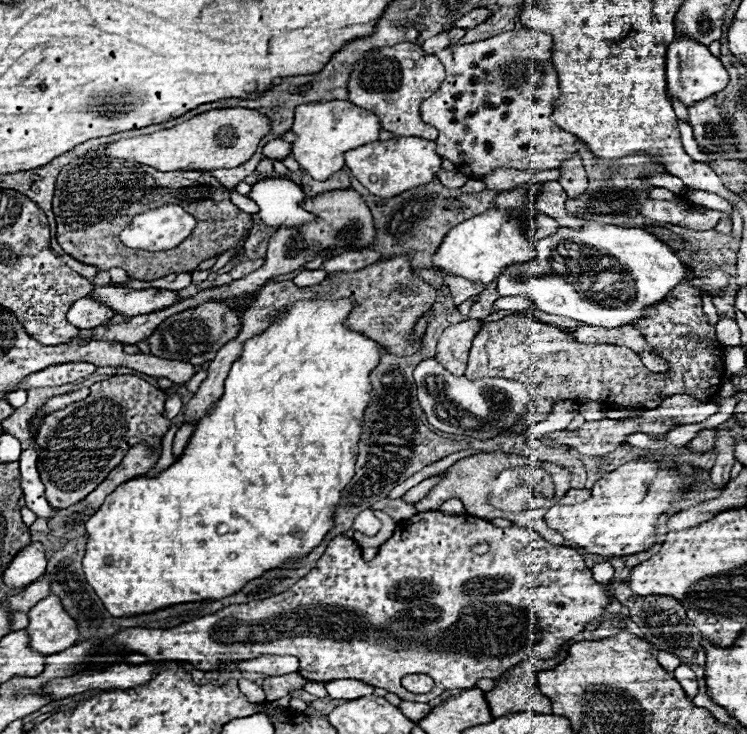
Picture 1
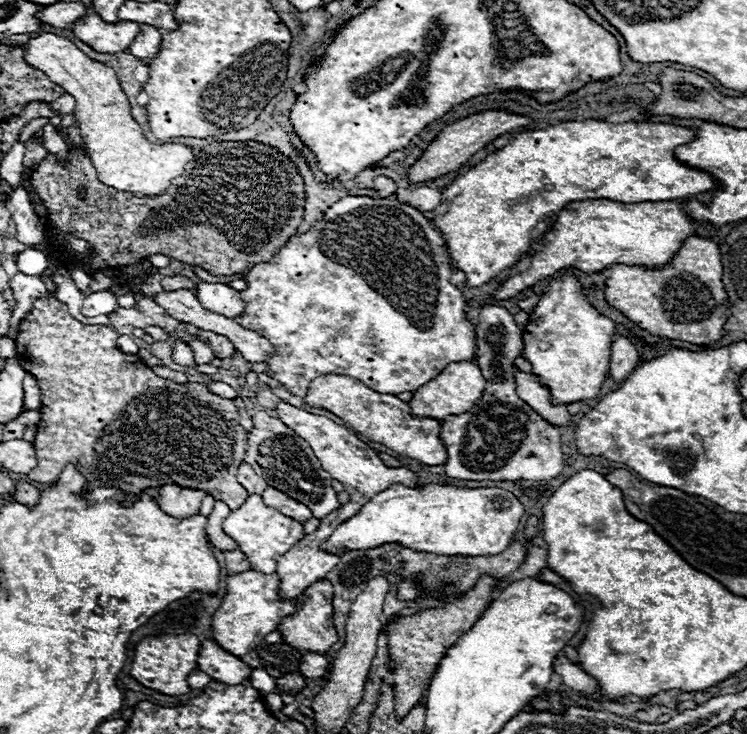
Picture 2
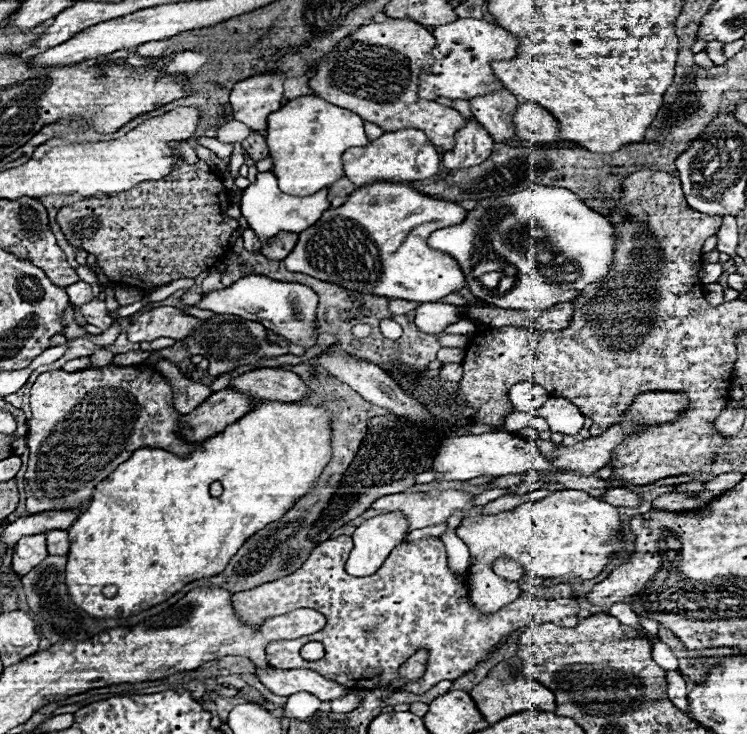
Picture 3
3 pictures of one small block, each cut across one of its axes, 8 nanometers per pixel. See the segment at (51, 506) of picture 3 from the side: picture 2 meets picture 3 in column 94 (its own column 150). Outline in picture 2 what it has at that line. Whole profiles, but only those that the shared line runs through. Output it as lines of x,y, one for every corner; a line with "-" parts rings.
36,298
32,302
32,308
28,310
28,314
24,316
24,320
20,322
20,330
16,336
16,360
22,368
26,368
26,372
30,372
42,392
42,406
40,406
40,422
38,422
38,432
36,432
36,440
34,440
34,448
36,448
36,456
38,456
38,466
28,472
30,480
42,482
42,484
52,484
58,476
60,470
66,464
74,464
78,466
78,470
90,480
90,482
102,482
104,486
114,486
122,488
124,492
130,494
130,500
134,498
134,494
142,492
144,488
160,488
160,484
178,484
178,486
188,486
188,488
200,488
206,490
208,494
212,494
216,500
224,500
228,504
230,510
240,508
240,504
244,504
244,500
248,498
248,492
236,482
236,468
242,464
244,458
244,448
246,448
246,430
240,426
238,422
238,414
234,408
232,400
220,398
216,394
212,394
208,390
206,384
198,384
198,382
188,382
188,384
178,384
172,380
164,380
160,376
156,376
142,360
138,354
124,354
122,350
116,348
116,340
118,340
118,332
112,326
86,326
82,322
78,322
76,318
70,316
68,306
52,300
52,298

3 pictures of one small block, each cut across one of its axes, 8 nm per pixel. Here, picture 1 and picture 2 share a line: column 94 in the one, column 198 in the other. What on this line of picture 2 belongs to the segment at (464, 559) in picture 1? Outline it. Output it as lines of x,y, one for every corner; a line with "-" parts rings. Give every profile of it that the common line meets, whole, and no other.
212,640
200,644
198,670
224,684
240,684
240,680
246,680
252,672
248,664
244,664
240,658
226,652
224,648
216,646

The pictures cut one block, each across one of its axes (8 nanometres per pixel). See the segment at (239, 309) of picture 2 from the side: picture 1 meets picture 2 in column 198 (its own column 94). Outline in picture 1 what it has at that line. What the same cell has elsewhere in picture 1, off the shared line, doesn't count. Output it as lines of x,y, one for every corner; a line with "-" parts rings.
96,286
90,292
92,300
100,300
100,304
108,304
116,314
122,316
138,316
138,314
150,314
156,310
164,310
174,304
178,298
172,290
130,290
120,286

